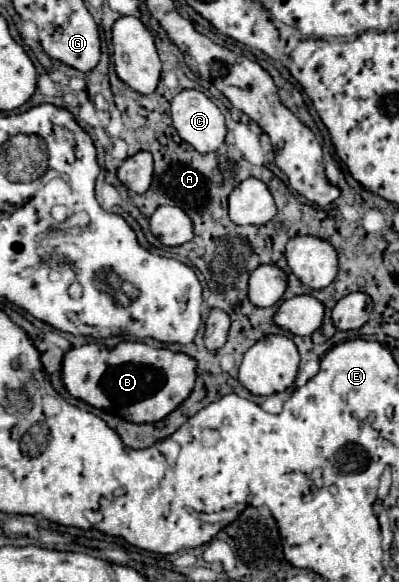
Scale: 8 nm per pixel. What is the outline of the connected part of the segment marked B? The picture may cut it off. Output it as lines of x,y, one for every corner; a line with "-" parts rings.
123,341
111,351
103,345
87,343
83,347
73,347
63,359
63,383
73,397
133,423
165,419
189,397
195,377
197,361
193,357
137,341

